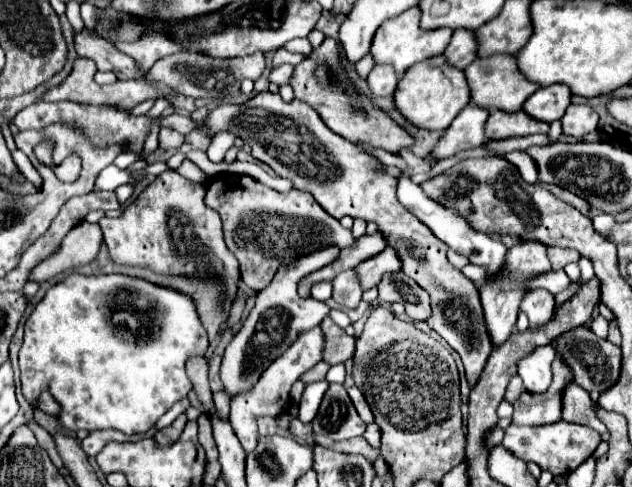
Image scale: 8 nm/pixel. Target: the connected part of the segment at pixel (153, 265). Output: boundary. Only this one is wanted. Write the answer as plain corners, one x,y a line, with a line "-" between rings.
166,171
166,173
158,175
158,177
154,179
154,183
150,183
150,185
148,185
148,187
140,193
140,197
138,197
132,205
128,205
128,207
124,209
124,215
122,215
122,217
118,217
118,219
108,219
108,217
102,217
102,219
100,219
100,227
102,227
102,233
104,233
104,243
106,243
108,251
110,251
110,257
112,257
116,263
142,265
142,267
150,267
150,269
152,269
152,271
156,271
156,273
166,273
166,275
186,275
186,277
198,277
198,279
220,277
220,279
224,281
224,285
228,287
228,301
226,301
226,309
228,309
228,305
230,305
230,303
234,301
234,297
236,297
236,295
232,295
232,293
236,293
236,283
240,281
238,259
234,257
234,253
232,253
232,251
226,247
226,243
224,243
220,215
218,215
214,209
208,209
208,205
204,205
204,193
206,193
206,185
200,185
200,183
188,181
188,179
184,179
184,177
182,177
180,173
176,173
176,171

